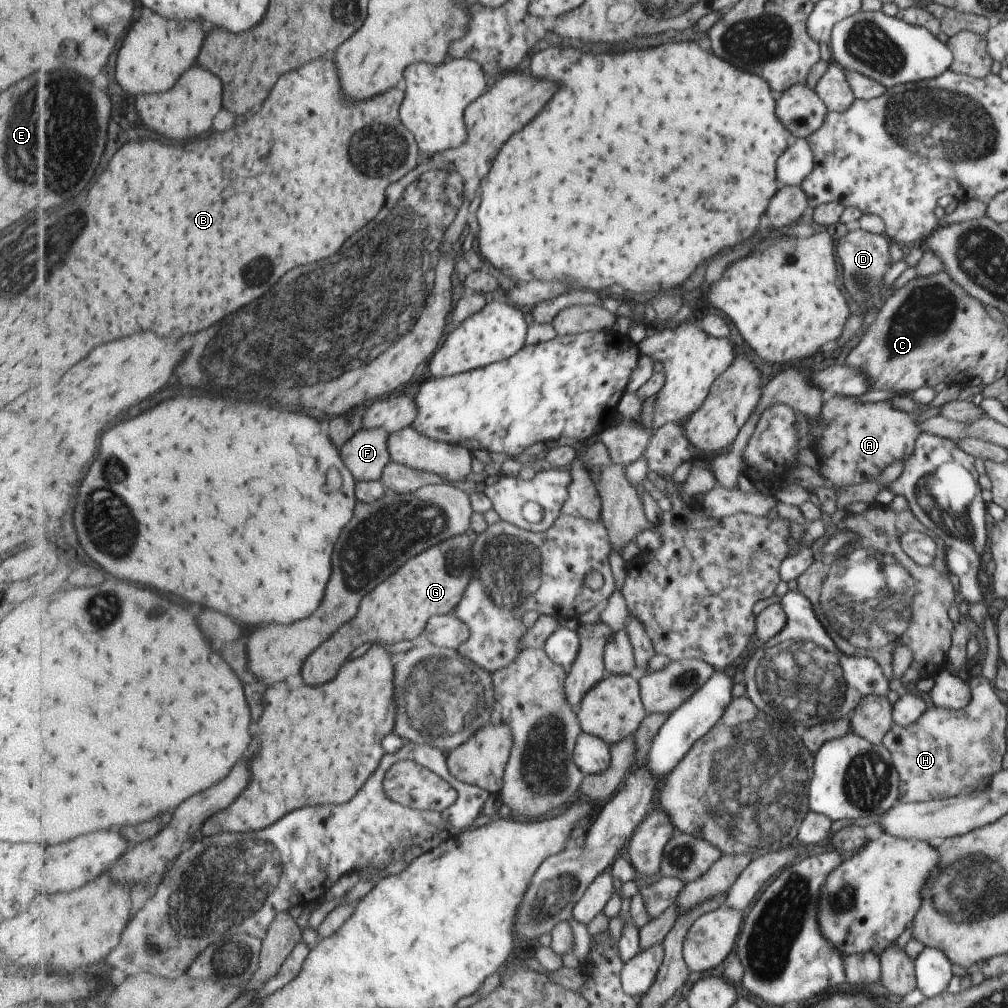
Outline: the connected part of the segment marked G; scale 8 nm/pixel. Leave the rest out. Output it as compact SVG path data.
M471 532L451 538L449 544L437 544L421 556L409 560L397 574L392 574L389 580L377 586L373 594L368 593L361 601L357 616L341 626L304 662L302 672L305 682L317 686L333 680L349 656L365 642L372 645L375 642L416 642L425 635L426 626L432 617L453 612L463 600L465 591L477 572L474 544L475 536Z

